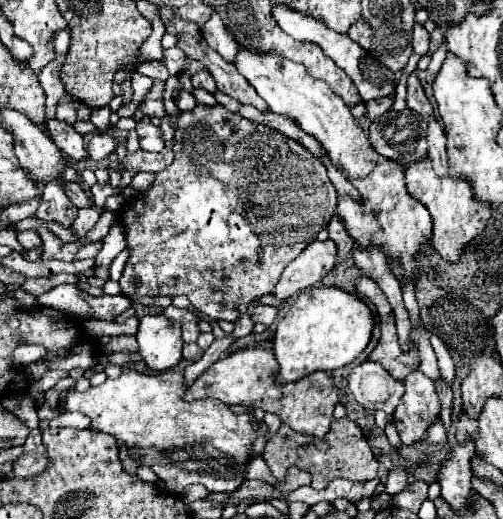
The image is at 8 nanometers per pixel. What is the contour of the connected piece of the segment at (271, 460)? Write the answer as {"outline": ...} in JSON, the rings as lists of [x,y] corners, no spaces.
{"outline":[[[349,418],[335,420],[329,434],[321,440],[315,436],[309,436],[309,434],[293,432],[289,426],[283,424],[279,428],[279,432],[275,432],[273,438],[267,442],[267,446],[263,450],[263,460],[267,462],[269,470],[273,472],[273,476],[277,480],[285,478],[285,472],[289,466],[297,466],[297,468],[309,472],[313,476],[311,486],[317,490],[327,488],[327,484],[335,478],[347,478],[353,482],[373,480],[377,476],[377,466],[379,466],[361,428]]]}

